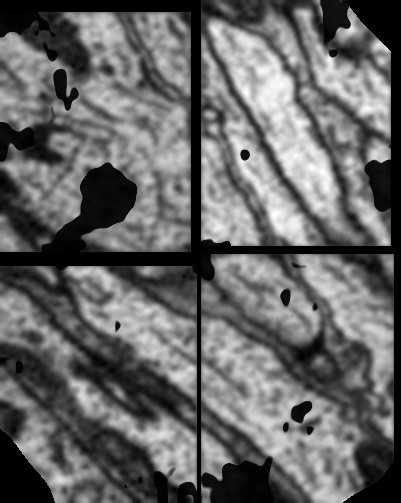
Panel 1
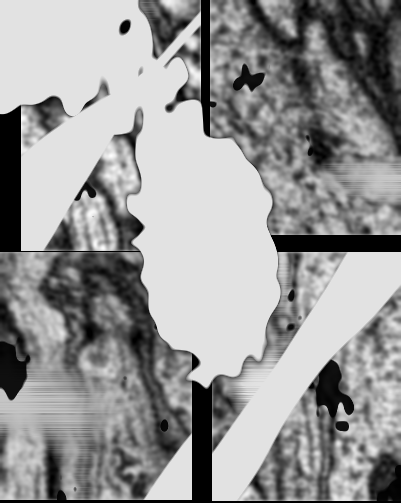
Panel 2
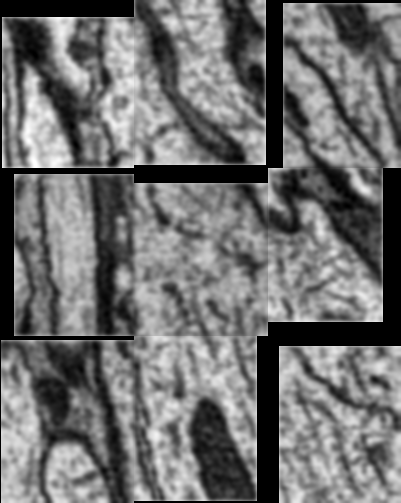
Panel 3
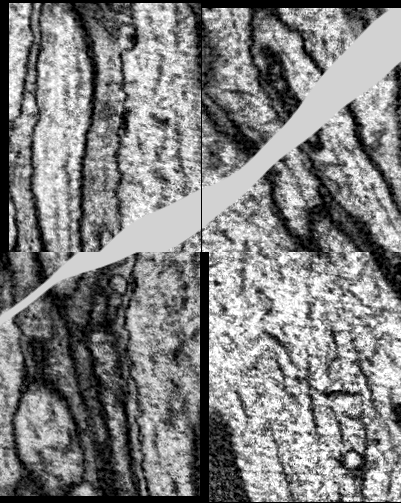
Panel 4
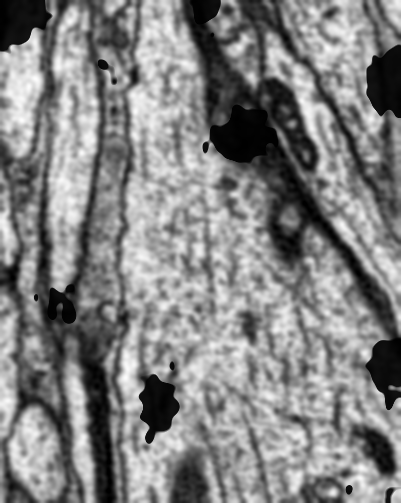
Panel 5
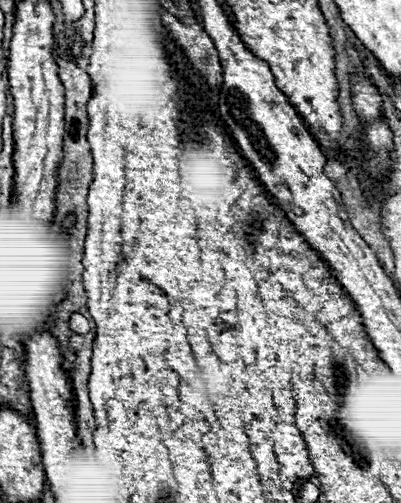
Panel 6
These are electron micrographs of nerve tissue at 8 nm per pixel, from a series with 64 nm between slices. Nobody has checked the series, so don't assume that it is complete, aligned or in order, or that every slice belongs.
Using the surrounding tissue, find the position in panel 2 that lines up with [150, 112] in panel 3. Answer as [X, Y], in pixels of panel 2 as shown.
[125, 394]

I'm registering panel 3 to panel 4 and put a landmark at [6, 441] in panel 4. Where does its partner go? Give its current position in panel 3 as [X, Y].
[34, 484]

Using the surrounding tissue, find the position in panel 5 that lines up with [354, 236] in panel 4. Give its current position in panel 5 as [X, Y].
[343, 256]

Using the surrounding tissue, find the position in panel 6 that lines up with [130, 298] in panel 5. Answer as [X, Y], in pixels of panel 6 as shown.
[98, 308]

